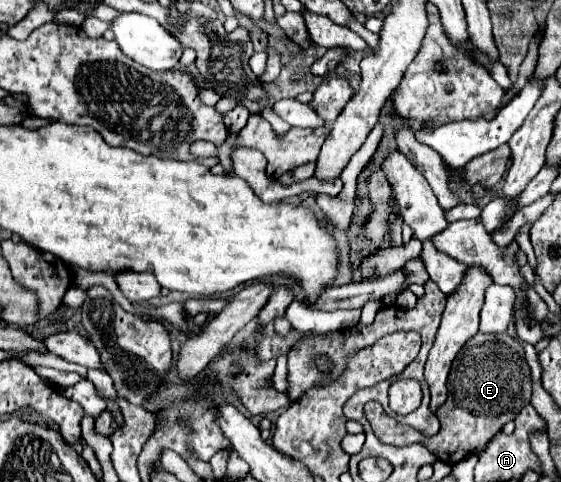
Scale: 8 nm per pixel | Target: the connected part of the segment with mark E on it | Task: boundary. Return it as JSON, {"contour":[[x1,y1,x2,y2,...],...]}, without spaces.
{"contour":[[477,332,473,338,467,340,467,344,459,350,449,382,447,382,447,402,437,408,437,418,441,422,441,428,435,436,423,436,419,430,399,424,395,418,387,416,381,404,369,402,365,406,367,420,375,432,375,436,391,446,409,446,421,442,425,448,429,448,431,454,437,456,437,460,447,464,457,464,459,460,473,454,475,448,489,442,493,434,497,434,505,422,515,420,513,408,521,408,529,404,531,396,531,370,525,360,523,346,511,338,507,332,503,334,483,334]]}

